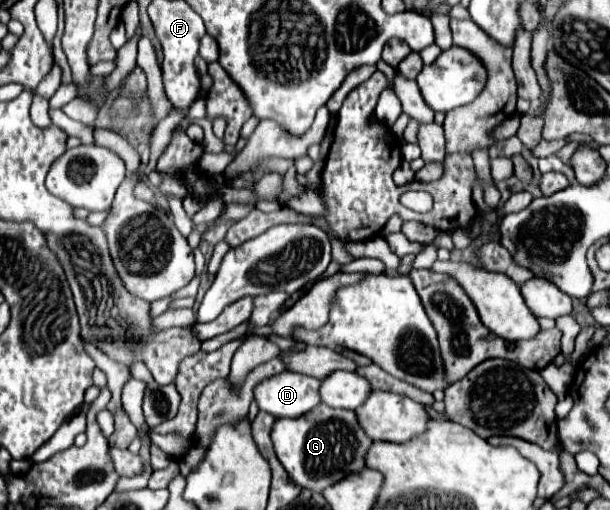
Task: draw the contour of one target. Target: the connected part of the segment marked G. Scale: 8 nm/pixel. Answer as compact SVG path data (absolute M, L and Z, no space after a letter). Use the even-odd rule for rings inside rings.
M319 404L299 418L279 418L273 426L271 440L289 478L297 482L297 486L313 492L323 492L345 476L361 472L365 468L365 454L373 444L361 424L357 424L353 410L329 408L327 404Z

